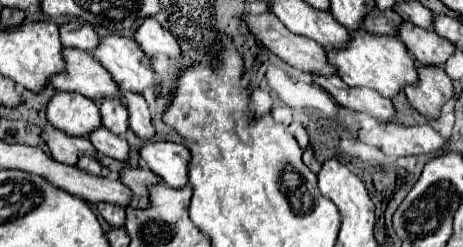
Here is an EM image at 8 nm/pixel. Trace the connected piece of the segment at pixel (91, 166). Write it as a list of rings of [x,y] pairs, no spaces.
[[[83,157],[83,159],[77,163],[77,167],[81,167],[81,171],[85,171],[85,173],[89,173],[89,175],[101,175],[101,177],[107,177],[107,175],[109,175],[109,169],[103,167],[97,159],[87,159],[87,157]]]

